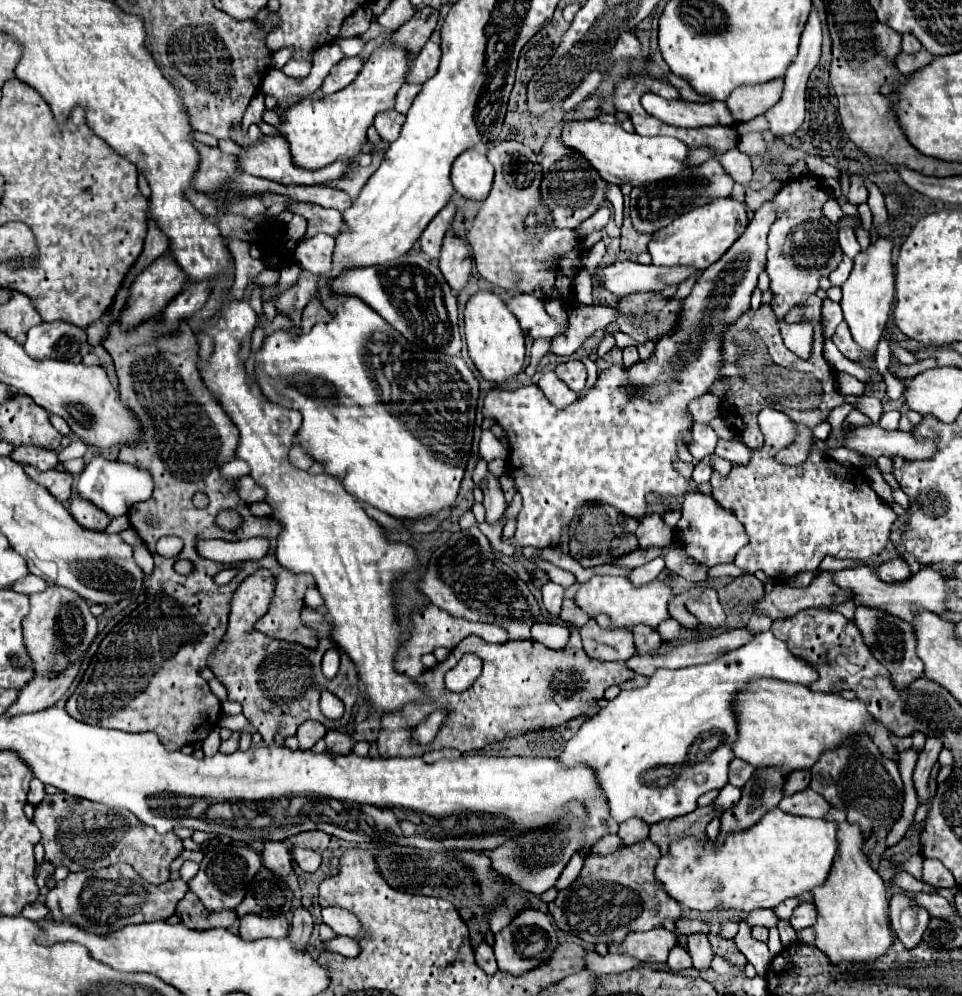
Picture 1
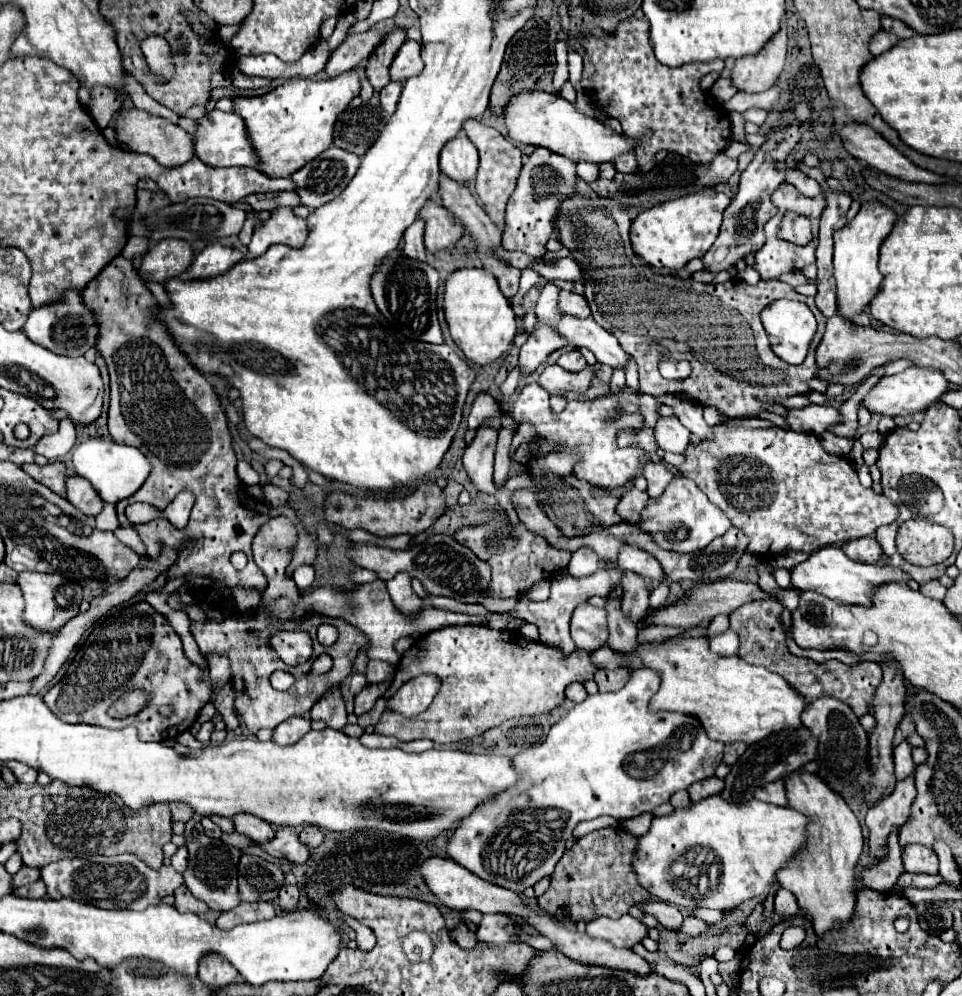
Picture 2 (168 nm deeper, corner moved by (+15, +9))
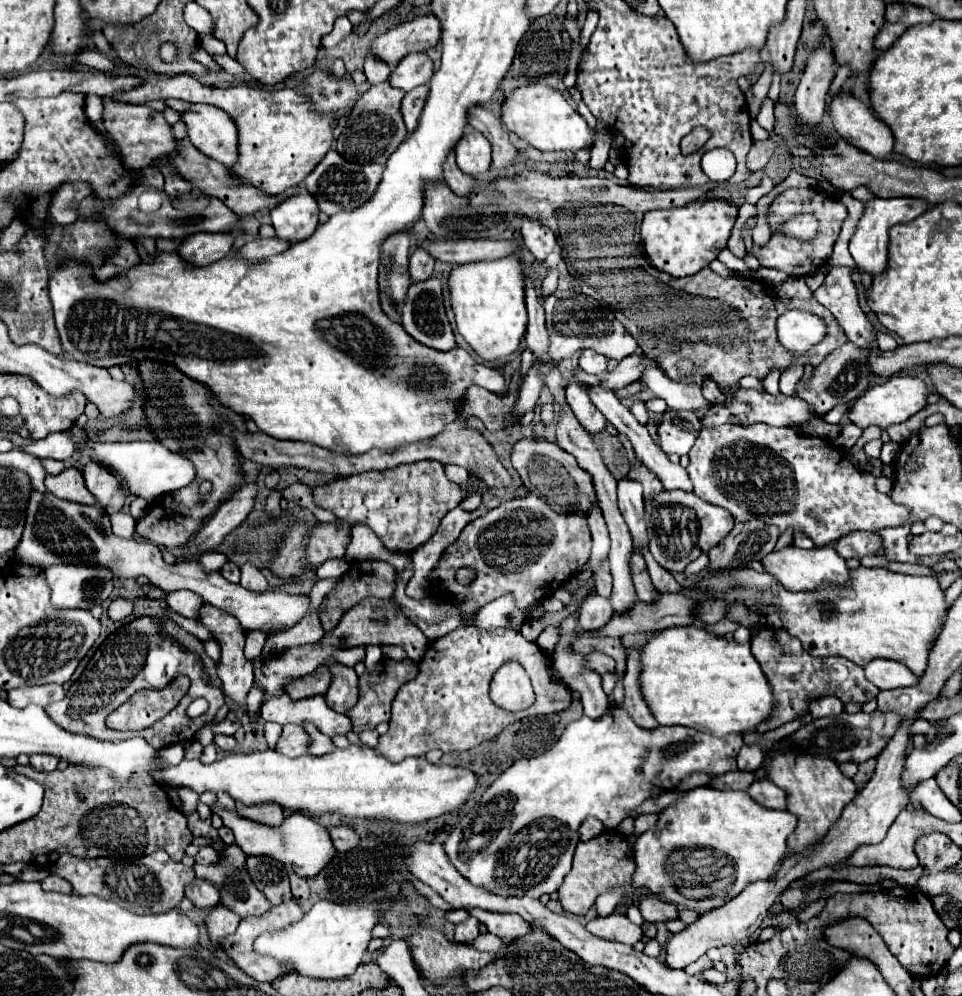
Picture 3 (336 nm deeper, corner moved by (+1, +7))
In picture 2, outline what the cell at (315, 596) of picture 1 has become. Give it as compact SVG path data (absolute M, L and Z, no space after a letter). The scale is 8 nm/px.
M303 565L303 567L297 567L295 573L293 573L293 581L297 583L299 591L309 591L311 589L311 583L313 583L313 567L309 565Z

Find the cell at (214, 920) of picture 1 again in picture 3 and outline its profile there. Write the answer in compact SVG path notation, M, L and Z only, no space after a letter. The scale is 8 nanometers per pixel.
M195 879L185 887L185 897L189 897L199 909L213 909L219 903L219 889L207 879Z

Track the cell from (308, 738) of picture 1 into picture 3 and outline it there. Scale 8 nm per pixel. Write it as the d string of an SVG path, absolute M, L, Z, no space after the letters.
M283 725L283 733L275 749L287 757L299 757L309 749L309 735L297 725Z

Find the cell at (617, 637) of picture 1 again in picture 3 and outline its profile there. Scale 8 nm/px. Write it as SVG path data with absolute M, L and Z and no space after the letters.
M591 595L591 599L583 599L577 611L579 627L585 631L593 631L603 627L613 617L611 601L601 595Z

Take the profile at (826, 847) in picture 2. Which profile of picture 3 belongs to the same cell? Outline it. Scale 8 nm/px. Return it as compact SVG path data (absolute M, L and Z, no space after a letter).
M779 751L779 757L767 763L767 779L775 781L787 795L787 811L797 815L797 829L789 835L787 845L789 851L805 851L823 839L831 823L835 823L847 803L851 803L857 795L855 783L839 771L839 765L833 759L819 755L803 755L793 751Z

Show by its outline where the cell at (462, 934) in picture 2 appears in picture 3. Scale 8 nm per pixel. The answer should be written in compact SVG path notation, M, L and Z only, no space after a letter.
M469 917L467 921L455 925L455 943L473 941L477 935L479 935L479 921L475 917Z

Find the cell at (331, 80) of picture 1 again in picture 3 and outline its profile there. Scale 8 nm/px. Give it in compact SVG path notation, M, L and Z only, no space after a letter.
M421 15L411 21L399 23L371 45L373 53L389 65L399 63L405 55L427 51L439 43L439 19L435 15Z

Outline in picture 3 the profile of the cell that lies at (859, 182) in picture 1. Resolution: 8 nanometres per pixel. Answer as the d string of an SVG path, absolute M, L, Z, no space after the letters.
M849 267L831 269L825 277L823 287L819 287L813 295L823 307L833 313L851 343L855 343L857 347L877 347L877 333L859 307Z

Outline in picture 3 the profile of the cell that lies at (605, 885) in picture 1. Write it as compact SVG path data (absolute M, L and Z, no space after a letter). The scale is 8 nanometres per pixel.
M605 829L597 837L577 843L577 849L573 855L573 869L567 875L567 879L563 881L563 885L559 887L559 901L565 911L575 913L575 915L585 915L601 893L609 891L611 887L617 887L617 885L625 885L629 889L629 899L635 901L637 897L645 895L647 891L635 889L631 885L633 871L635 871L635 861L633 861L633 847L631 847L629 839L619 831Z

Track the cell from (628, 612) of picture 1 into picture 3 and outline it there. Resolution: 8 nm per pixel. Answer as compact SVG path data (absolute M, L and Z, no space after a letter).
M593 505L593 509L589 509L587 523L589 523L591 535L593 535L593 551L591 551L589 567L595 567L609 553L609 533L607 533L607 525L605 525L605 519L603 519L601 509L597 505Z

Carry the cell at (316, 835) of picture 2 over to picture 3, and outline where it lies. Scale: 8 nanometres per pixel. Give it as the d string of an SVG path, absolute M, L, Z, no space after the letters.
M333 827L329 833L337 851L351 851L351 847L359 843L359 835L349 827Z

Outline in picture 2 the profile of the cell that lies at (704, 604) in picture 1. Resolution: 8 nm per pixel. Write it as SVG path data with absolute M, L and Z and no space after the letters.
M625 545L625 549L621 549L617 565L625 571L633 571L651 581L661 581L661 583L667 581L663 569L661 569L661 563L657 559L653 559L653 555L649 555L647 551L631 547L631 545Z

